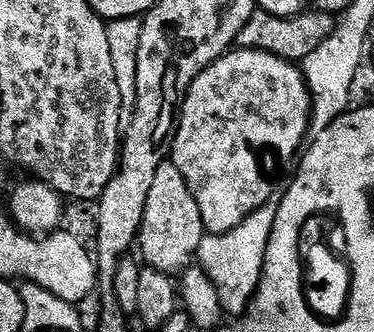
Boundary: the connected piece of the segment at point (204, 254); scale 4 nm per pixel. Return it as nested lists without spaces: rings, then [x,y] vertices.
[[[263,204],[258,210],[251,212],[234,230],[219,234],[206,234],[196,251],[196,260],[216,287],[218,298],[225,304],[232,304],[239,310],[247,309],[252,303],[256,288],[262,278],[262,266],[266,258],[266,246],[270,238],[270,230],[274,230],[276,204]]]

